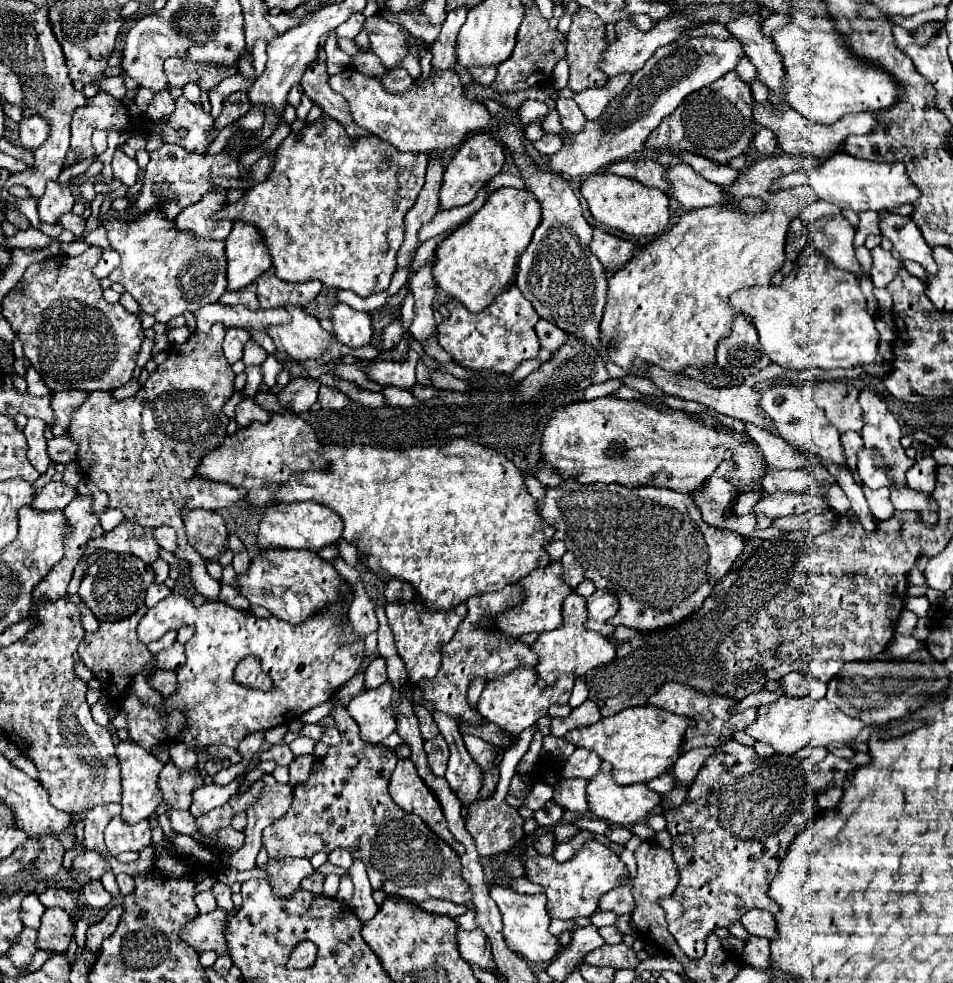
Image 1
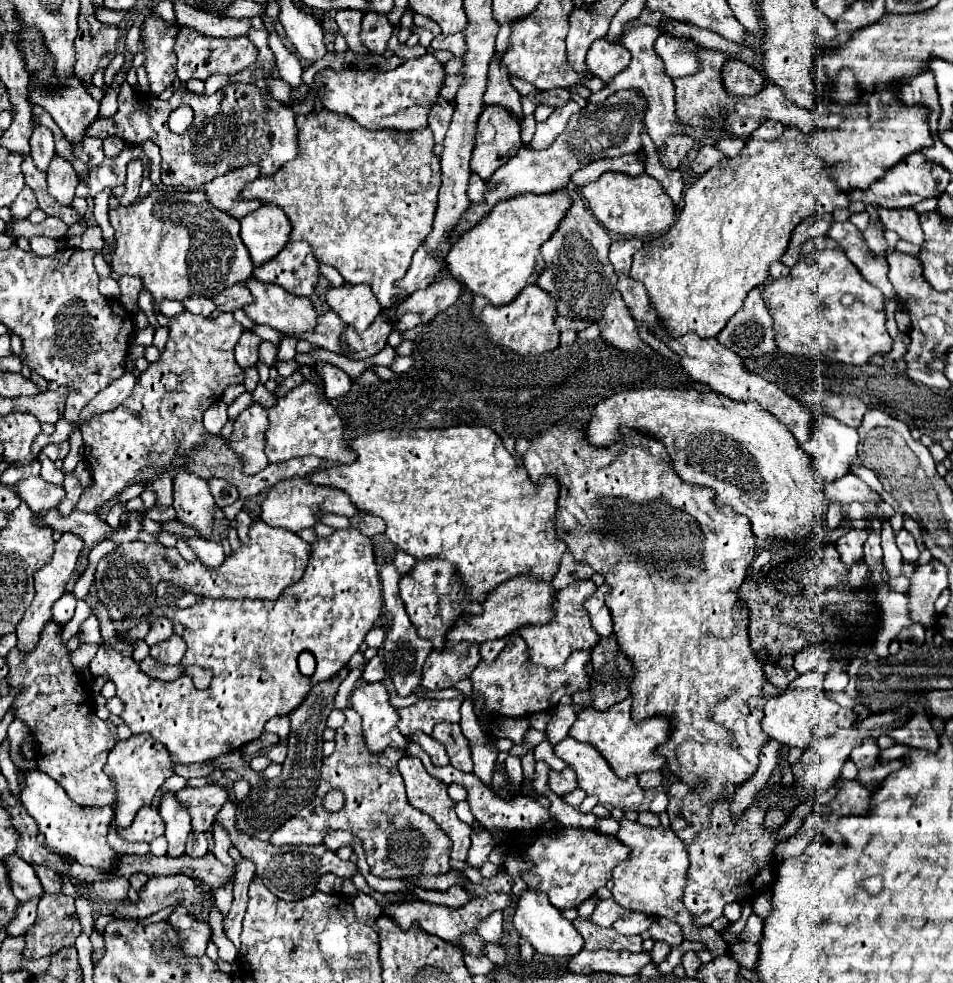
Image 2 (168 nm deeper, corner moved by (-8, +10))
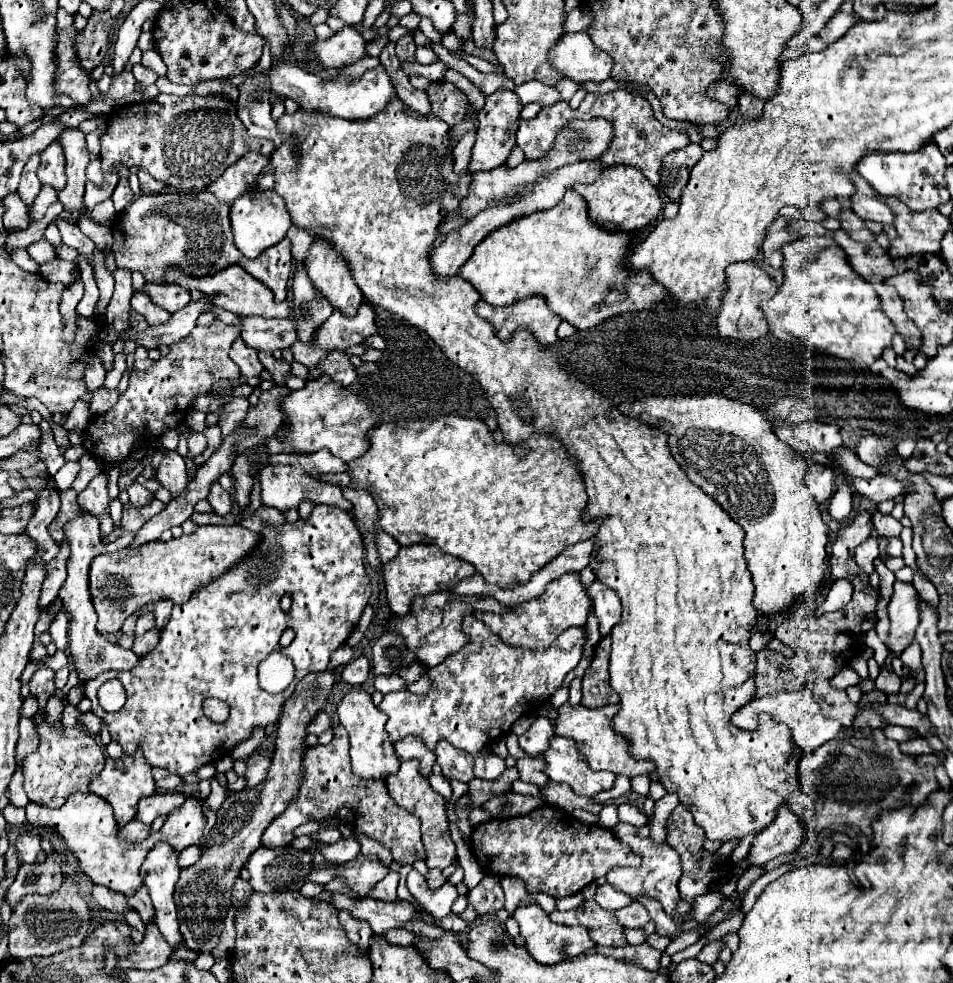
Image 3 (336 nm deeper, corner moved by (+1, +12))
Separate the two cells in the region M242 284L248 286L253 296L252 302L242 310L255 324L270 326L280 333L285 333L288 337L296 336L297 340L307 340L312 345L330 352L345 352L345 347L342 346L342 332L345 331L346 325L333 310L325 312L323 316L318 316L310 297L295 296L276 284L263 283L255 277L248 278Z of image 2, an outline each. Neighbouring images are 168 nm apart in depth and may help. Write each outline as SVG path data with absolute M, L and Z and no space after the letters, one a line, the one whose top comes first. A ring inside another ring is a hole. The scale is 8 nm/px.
M255 277L248 278L242 284L248 286L253 296L252 302L242 310L255 324L270 326L280 333L285 333L288 337L311 333L318 325L318 313L315 311L310 297L295 296L276 284L263 283L256 280Z
M333 310L318 316L318 325L311 333L299 334L297 340L307 340L312 345L324 348L330 352L343 353L342 332L345 331L345 322L338 318Z

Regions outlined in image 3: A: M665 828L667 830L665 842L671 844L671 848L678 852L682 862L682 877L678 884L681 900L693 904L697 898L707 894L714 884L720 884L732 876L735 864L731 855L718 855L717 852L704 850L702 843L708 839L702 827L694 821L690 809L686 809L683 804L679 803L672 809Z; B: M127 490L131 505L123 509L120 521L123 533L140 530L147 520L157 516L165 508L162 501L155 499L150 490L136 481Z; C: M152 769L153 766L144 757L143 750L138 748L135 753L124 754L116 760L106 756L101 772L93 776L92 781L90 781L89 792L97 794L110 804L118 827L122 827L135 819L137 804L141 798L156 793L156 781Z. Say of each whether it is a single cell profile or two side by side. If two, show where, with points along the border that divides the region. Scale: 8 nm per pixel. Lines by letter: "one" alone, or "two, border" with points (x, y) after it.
A: one
B: two, border (155, 499), (152, 499), (144, 506), (136, 507), (133, 504), (131, 505)
C: one

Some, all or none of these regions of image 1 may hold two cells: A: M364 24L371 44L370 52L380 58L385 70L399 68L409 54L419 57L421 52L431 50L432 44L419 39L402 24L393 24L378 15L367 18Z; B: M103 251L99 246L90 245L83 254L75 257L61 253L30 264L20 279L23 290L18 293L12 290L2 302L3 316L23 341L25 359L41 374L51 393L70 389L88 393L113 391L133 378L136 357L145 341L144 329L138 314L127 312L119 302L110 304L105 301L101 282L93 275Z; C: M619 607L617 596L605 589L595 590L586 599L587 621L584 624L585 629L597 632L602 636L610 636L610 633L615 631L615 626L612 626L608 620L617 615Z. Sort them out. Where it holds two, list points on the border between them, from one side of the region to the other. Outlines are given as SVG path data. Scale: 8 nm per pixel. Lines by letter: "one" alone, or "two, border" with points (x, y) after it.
A: one
B: one
C: one

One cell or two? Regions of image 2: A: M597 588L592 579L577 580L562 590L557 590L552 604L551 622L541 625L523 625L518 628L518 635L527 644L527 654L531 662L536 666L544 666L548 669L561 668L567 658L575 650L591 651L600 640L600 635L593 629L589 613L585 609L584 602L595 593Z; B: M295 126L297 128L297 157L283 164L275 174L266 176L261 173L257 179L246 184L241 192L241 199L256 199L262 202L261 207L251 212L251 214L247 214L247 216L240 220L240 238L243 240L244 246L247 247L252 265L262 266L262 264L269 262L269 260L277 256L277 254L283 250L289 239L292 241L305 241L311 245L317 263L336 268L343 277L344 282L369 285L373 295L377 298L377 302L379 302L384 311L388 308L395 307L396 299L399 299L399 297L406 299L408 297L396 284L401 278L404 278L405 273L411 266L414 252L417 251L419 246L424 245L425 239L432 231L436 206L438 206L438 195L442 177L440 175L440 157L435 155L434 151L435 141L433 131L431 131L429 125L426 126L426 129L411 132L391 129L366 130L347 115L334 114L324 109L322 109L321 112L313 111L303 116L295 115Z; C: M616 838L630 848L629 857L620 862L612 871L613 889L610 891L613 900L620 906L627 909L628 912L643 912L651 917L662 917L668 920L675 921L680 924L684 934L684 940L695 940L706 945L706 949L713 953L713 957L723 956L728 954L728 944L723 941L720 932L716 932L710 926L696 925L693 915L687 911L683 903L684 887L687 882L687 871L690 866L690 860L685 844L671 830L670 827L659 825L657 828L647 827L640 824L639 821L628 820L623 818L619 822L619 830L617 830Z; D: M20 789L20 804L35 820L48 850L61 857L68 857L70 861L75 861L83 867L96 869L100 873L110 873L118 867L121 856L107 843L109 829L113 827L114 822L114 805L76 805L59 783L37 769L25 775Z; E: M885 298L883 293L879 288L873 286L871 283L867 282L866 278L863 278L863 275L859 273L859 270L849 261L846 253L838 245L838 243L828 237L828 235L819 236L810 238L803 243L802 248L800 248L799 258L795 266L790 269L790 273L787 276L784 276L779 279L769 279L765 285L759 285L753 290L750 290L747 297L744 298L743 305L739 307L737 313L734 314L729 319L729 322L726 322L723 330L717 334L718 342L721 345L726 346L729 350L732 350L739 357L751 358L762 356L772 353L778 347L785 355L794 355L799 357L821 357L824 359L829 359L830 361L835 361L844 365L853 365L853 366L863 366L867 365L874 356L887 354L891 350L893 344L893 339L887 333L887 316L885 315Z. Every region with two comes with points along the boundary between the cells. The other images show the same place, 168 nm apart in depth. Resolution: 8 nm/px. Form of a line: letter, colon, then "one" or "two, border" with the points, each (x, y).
A: one
B: two, border (262, 204), (275, 203), (283, 211), (291, 224), (290, 238)
C: one
D: one
E: two, border (764, 285), (761, 296), (772, 318), (772, 329), (776, 347)

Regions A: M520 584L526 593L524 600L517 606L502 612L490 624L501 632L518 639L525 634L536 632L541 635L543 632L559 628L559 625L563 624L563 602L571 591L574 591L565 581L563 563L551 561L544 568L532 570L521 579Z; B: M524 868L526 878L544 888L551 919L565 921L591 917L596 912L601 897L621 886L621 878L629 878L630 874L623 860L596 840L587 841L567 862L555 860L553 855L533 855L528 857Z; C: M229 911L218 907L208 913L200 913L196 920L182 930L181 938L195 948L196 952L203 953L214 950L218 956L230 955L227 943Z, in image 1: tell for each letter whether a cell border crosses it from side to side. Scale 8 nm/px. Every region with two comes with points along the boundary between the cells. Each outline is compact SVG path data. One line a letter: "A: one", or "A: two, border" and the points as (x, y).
A: one
B: one
C: one

